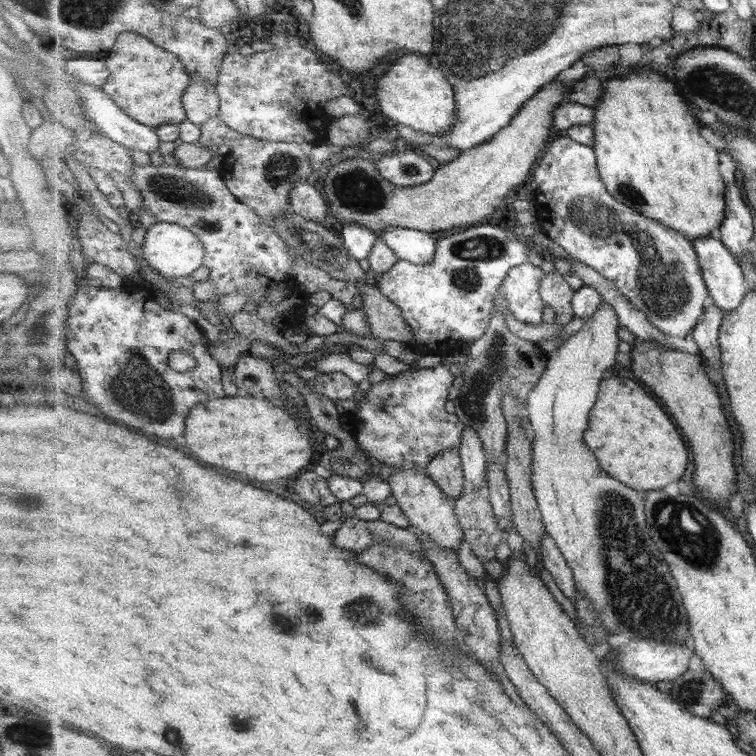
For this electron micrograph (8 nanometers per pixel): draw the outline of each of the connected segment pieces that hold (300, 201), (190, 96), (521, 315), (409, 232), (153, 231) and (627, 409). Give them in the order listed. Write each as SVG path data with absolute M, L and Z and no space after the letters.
M302 180L290 190L292 212L304 216L306 220L320 223L329 216L328 200L319 192L319 183L315 180Z
M193 78L183 101L188 119L199 126L219 114L220 94L213 81Z
M529 262L512 268L501 286L501 294L508 300L508 311L519 322L543 324L543 310L547 303L540 287L544 277L545 270Z
M391 226L380 234L383 240L399 259L414 265L431 264L437 256L437 242L430 233L409 228Z
M157 222L148 228L142 250L144 263L165 279L193 276L197 268L205 265L207 258L204 243L197 234L169 222Z
M608 376L600 382L600 387L601 398L597 400L597 406L589 418L589 432L585 434L585 442L589 442L589 448L593 448L597 454L603 470L609 470L613 478L621 478L621 482L633 486L635 490L661 490L671 482L679 482L687 472L689 448L665 408L639 382L631 378L625 380Z

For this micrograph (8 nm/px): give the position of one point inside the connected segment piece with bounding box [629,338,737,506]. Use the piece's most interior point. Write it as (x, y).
(676, 377)

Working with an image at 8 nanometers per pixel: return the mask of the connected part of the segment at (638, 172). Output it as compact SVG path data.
M651 69L632 70L626 74L621 73L605 82L604 93L600 100L602 101L599 101L594 106L596 110L596 121L593 121L591 125L596 134L596 141L592 147L596 150L600 175L608 187L608 191L614 194L615 198L620 199L621 202L631 206L633 210L637 210L641 215L656 219L657 222L664 223L665 226L669 226L669 228L681 232L681 234L691 240L718 236L721 226L725 224L725 218L727 218L728 213L727 198L725 198L726 185L725 182L723 182L721 172L719 172L720 151L717 150L711 142L707 142L707 140L701 136L699 121L697 122L695 114L691 112L691 104L685 102L685 98L679 94L677 83L669 80L664 73L652 72Z

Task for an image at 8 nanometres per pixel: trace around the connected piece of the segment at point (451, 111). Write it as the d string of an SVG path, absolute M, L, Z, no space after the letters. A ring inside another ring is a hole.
M408 53L394 60L376 80L376 100L380 110L390 119L416 131L442 136L456 121L456 90L444 71L433 68L425 56Z

